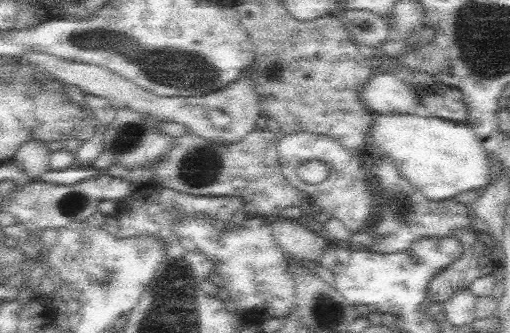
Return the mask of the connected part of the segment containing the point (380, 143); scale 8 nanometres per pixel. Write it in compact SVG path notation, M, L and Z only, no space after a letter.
M376 114L370 126L367 151L391 157L402 176L423 191L428 199L436 202L462 192L484 189L492 178L488 151L474 128L466 123L454 125L452 121L440 117Z

